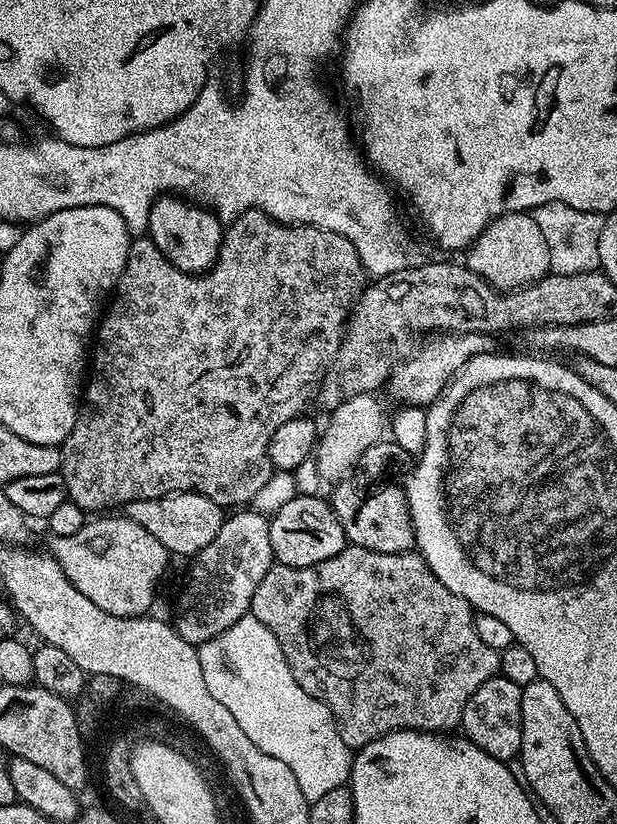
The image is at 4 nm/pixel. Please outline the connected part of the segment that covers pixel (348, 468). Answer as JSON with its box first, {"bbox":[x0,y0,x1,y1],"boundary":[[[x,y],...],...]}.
{"bbox":[314,392,386,484],"boundary":[[[371,392],[358,394],[331,409],[332,418],[325,430],[323,427],[314,453],[314,465],[316,464],[319,474],[330,484],[348,475],[360,461],[362,454],[383,439],[386,432],[386,412],[384,416],[384,408],[376,398]]]}

